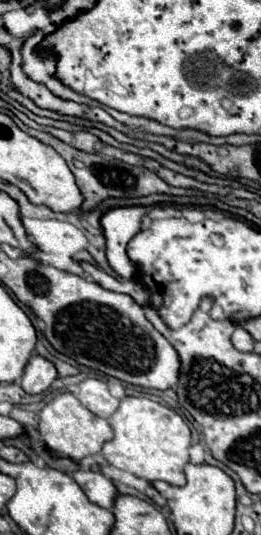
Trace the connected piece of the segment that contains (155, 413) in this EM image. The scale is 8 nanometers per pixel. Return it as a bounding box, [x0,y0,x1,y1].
[101,396,191,486]

